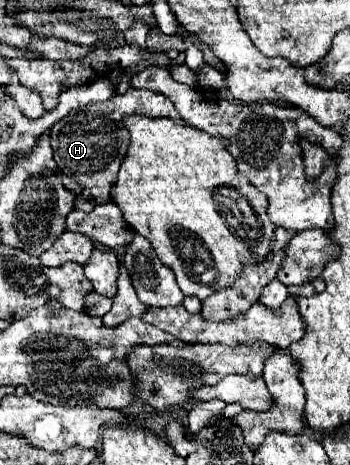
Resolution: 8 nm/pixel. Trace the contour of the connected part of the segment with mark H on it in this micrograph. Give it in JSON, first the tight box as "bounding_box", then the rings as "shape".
{"bounding_box":[50,88,184,212],"shape":[[[128,88],[124,96],[114,94],[106,102],[90,104],[82,110],[72,110],[66,118],[52,126],[50,142],[58,168],[68,176],[78,178],[78,182],[84,186],[84,194],[94,188],[94,202],[76,202],[76,210],[90,212],[98,204],[112,200],[112,186],[118,180],[120,164],[130,146],[130,134],[124,128],[122,120],[130,114],[142,114],[148,118],[170,118],[176,124],[184,124],[180,114],[174,110],[174,106],[170,106],[170,102],[166,102],[166,98],[162,98],[162,94],[150,94],[150,90]]]}

